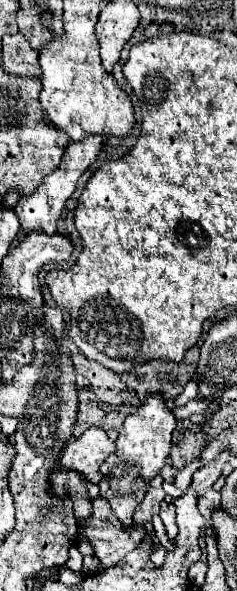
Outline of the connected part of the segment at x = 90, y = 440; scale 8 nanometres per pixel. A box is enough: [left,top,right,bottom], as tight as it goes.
[61,428,115,482]

